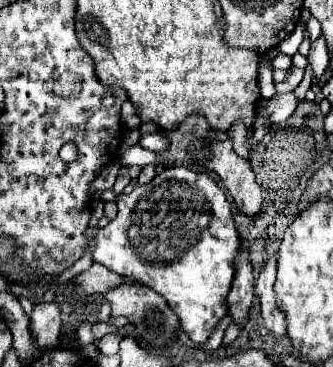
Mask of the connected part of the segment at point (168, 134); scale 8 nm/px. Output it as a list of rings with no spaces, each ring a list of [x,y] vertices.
[[[190,114],[176,130],[160,130],[160,134],[164,138],[168,138],[168,148],[158,152],[158,160],[162,166],[174,166],[174,164],[184,164],[190,170],[210,170],[216,172],[220,176],[220,180],[224,182],[224,186],[228,188],[228,192],[232,194],[236,206],[240,212],[254,216],[256,212],[260,212],[260,186],[256,184],[252,166],[248,158],[238,156],[232,150],[230,142],[216,142],[210,138],[210,126],[206,122],[206,118],[202,114]]]

